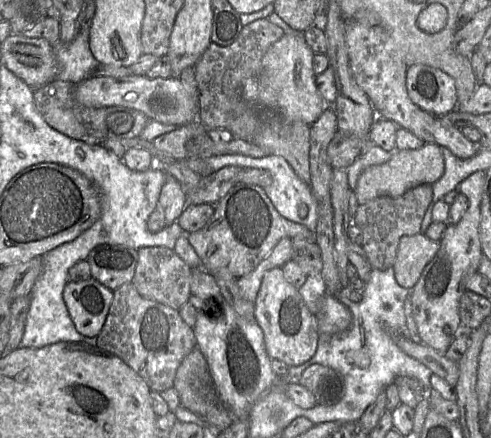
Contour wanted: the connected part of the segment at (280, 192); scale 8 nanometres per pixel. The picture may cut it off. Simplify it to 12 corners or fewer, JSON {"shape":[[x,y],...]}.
{"shape":[[225,154],[205,159],[227,167],[270,172],[264,187],[285,219],[315,233],[318,206],[310,185],[281,156]]}

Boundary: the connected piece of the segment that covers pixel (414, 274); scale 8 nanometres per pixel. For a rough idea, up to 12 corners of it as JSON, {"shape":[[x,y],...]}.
{"shape":[[424,233],[402,237],[393,265],[412,289],[439,247]]}

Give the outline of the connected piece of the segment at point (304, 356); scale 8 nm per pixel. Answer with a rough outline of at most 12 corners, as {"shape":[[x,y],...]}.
{"shape":[[282,268],[264,274],[254,302],[271,359],[314,356],[317,318]]}

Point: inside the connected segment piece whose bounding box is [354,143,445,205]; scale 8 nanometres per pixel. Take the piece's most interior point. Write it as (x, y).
(406, 169)

